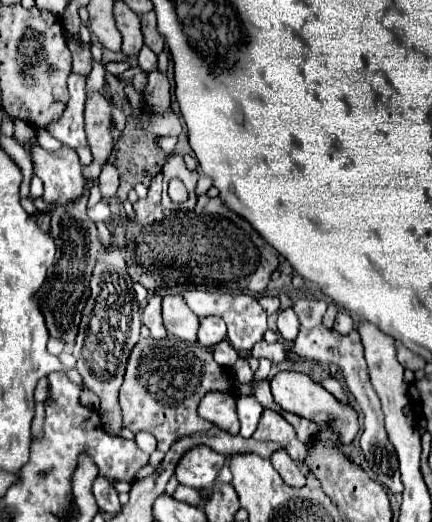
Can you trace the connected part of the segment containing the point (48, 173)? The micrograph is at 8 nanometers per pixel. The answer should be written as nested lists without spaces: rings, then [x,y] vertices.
[[[30,143],[34,173],[44,183],[44,199],[64,205],[82,193],[84,177],[78,155],[70,147],[46,151],[38,143]]]

